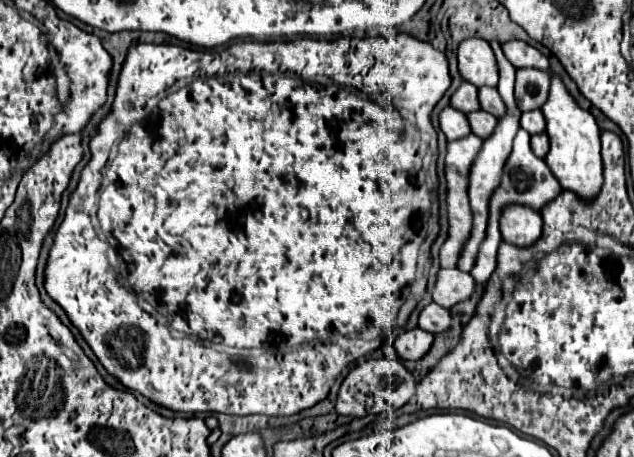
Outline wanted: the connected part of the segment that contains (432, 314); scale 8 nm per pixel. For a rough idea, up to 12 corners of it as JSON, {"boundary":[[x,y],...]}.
{"boundary":[[427,305],[419,327],[427,333],[449,331],[449,309]]}

